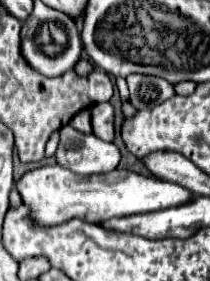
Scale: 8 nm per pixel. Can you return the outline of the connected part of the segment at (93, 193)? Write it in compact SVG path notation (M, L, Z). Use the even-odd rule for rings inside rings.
M60 165L28 171L16 183L16 189L22 195L22 201L30 207L32 221L42 227L62 225L74 217L80 217L90 223L98 223L110 217L124 217L124 215L148 213L148 211L184 205L192 201L194 197L192 191L184 189L182 185L160 181L158 177L152 177L152 175L140 175L126 169L114 169L104 175L82 177Z

